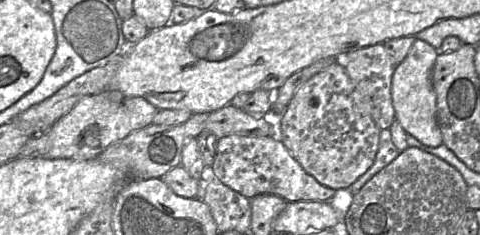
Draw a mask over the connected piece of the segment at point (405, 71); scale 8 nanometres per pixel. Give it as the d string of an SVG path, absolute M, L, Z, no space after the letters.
M415 39L406 58L395 67L392 78L392 102L396 120L406 133L429 147L443 144L442 133L436 118L436 93L432 83L432 72L439 50L429 43Z

